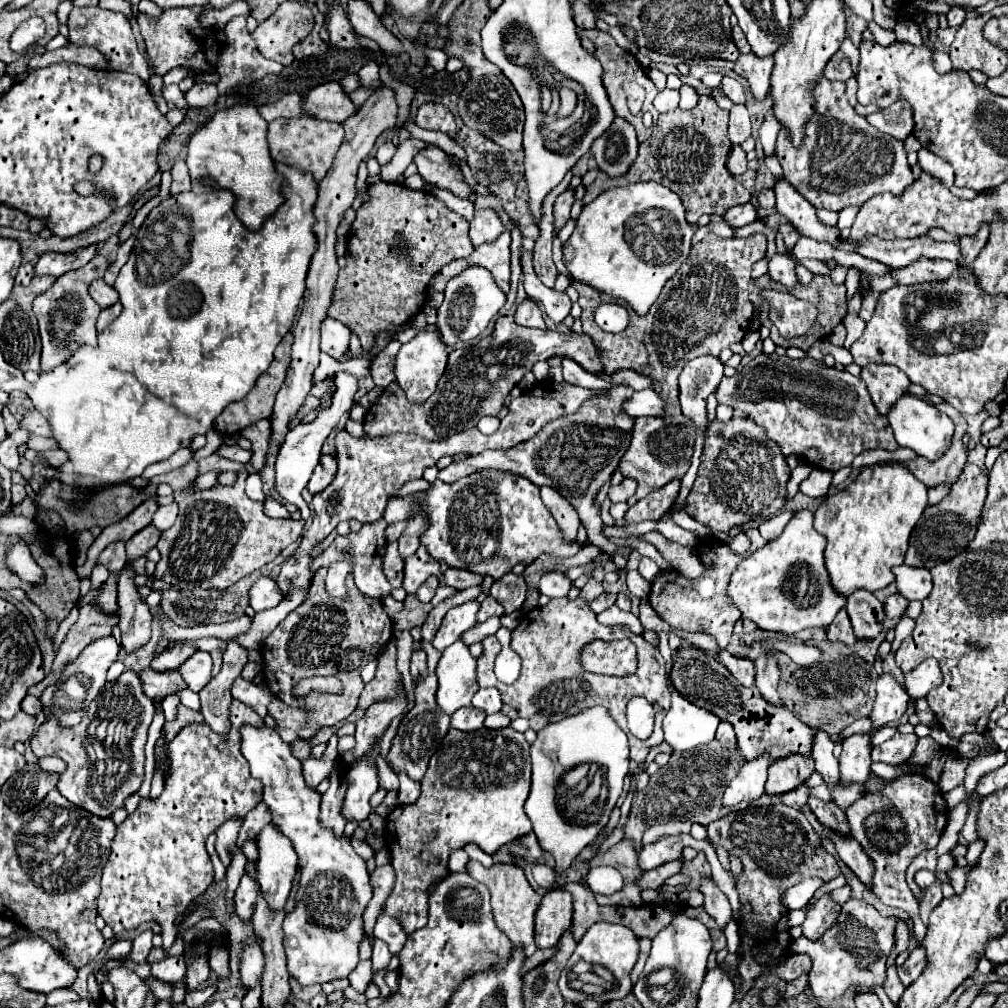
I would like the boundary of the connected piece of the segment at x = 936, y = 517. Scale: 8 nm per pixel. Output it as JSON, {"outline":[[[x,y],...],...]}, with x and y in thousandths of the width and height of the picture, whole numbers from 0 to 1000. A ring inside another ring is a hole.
{"outline":[[[958,461],[952,475],[944,481],[944,489],[931,501],[919,503],[919,507],[915,509],[911,521],[903,531],[903,543],[897,559],[903,563],[925,564],[927,561],[952,551],[966,535],[974,503],[978,497],[978,483],[980,475],[974,471],[974,467],[968,461]]]}

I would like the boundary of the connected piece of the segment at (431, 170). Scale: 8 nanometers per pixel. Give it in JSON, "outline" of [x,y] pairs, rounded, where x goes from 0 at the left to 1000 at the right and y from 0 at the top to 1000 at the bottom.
{"outline":[[[425,144],[419,150],[415,150],[411,154],[411,162],[415,164],[415,172],[425,180],[425,182],[433,182],[438,188],[444,188],[448,191],[452,191],[454,195],[464,195],[468,186],[460,182],[458,172],[446,168],[444,162],[444,154],[435,148],[433,144]]]}

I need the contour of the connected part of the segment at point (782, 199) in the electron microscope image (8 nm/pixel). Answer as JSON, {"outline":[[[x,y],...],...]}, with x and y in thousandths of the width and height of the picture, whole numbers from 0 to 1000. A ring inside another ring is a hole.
{"outline":[[[768,178],[766,188],[770,191],[772,211],[782,215],[796,233],[806,235],[813,241],[823,241],[827,245],[835,239],[833,229],[829,225],[815,223],[808,213],[808,205],[798,195],[794,195],[794,191],[784,182],[780,182],[780,178]]]}

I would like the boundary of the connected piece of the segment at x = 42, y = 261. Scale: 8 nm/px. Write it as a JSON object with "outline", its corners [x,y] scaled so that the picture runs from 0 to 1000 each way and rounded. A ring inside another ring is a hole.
{"outline":[[[95,243],[79,247],[77,251],[46,251],[38,257],[36,273],[54,273],[60,275],[71,267],[85,263],[95,253]]]}

